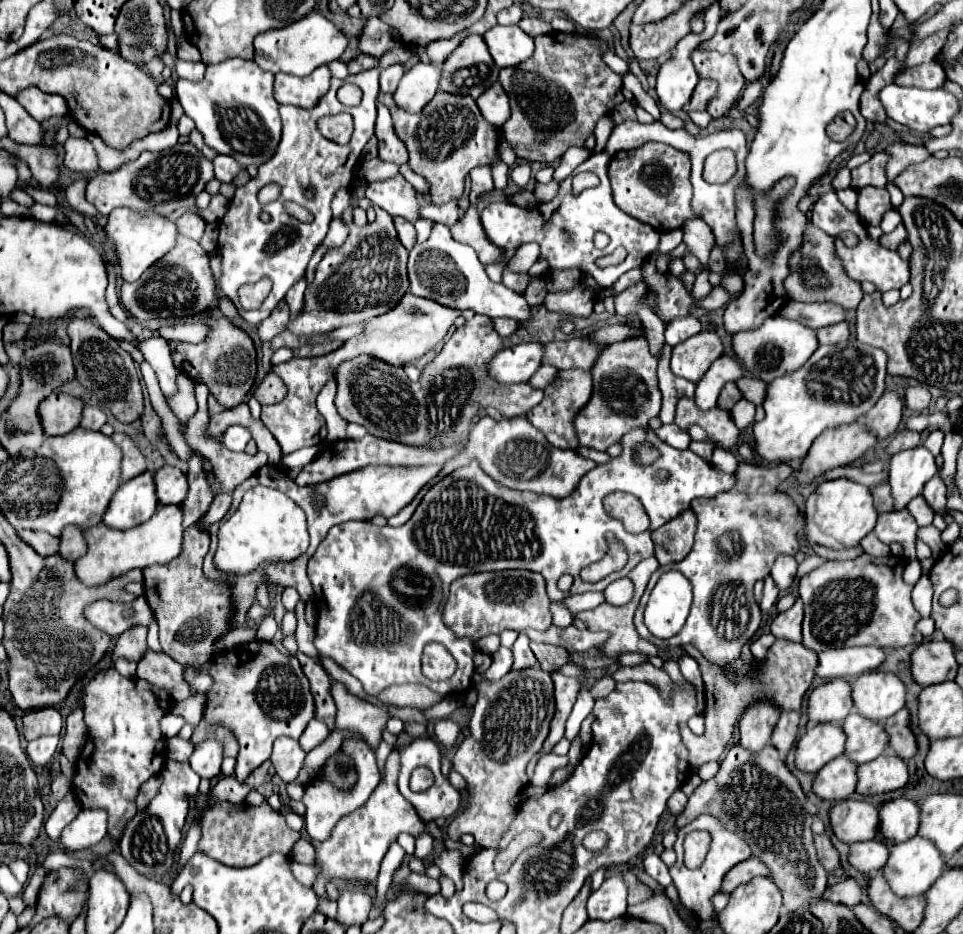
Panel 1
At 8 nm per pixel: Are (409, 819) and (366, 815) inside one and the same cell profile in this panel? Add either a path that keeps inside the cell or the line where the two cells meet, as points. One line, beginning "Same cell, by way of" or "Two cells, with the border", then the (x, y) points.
Same cell, by way of (387, 814)

